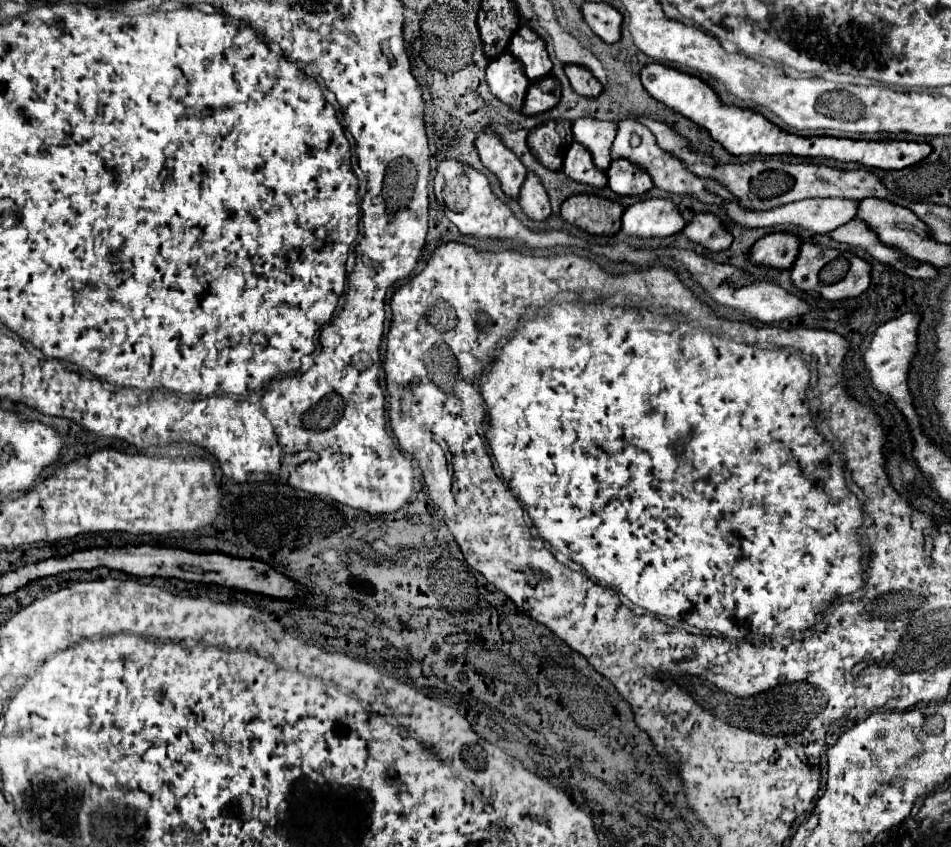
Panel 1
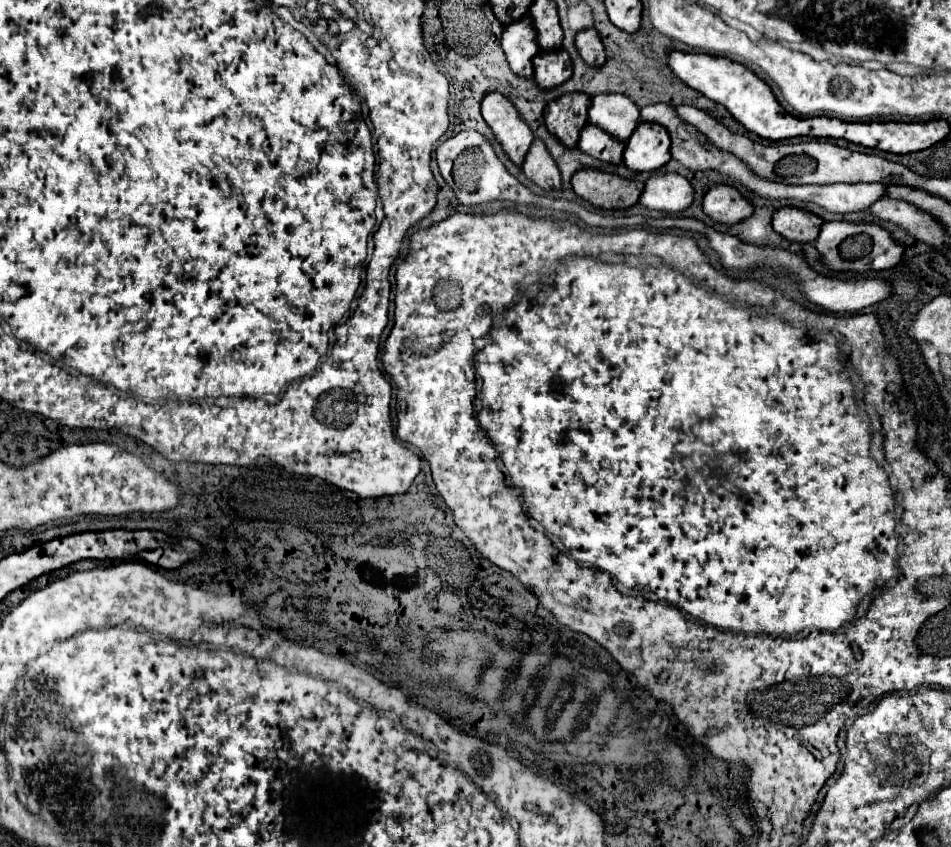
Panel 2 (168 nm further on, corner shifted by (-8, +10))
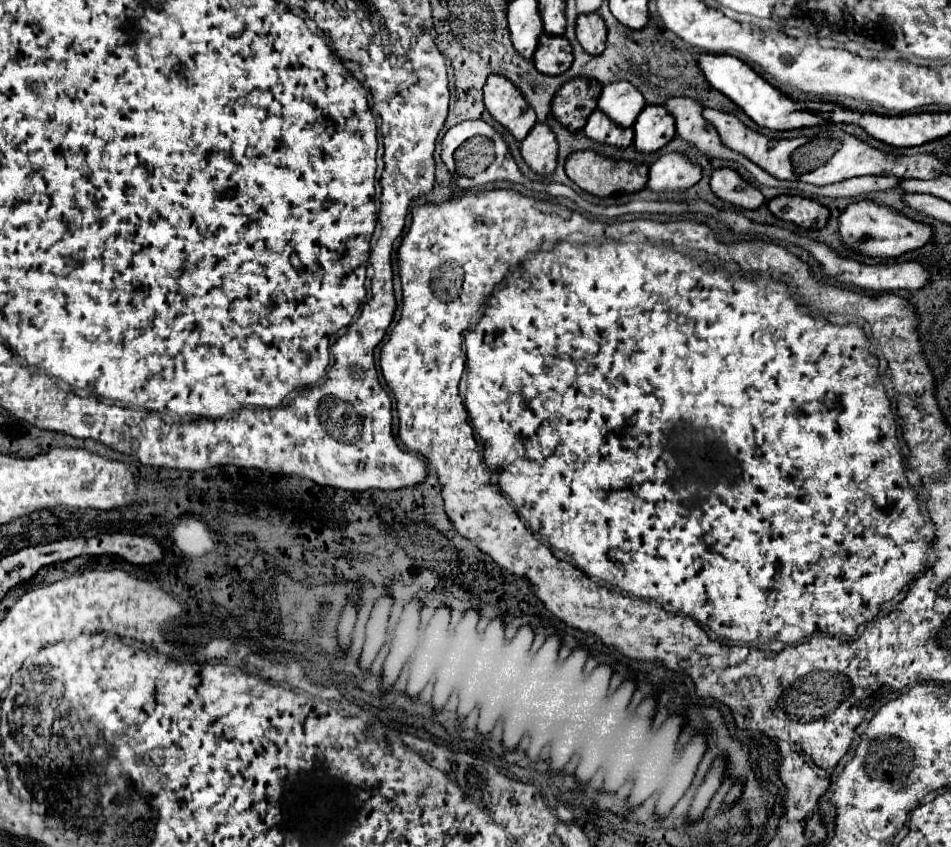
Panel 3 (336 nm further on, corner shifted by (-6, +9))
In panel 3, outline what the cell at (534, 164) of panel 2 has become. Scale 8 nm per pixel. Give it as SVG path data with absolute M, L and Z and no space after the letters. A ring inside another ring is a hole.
M536 123L526 139L522 141L522 157L528 163L528 167L534 173L548 175L556 169L556 153L558 153L558 141L548 125Z

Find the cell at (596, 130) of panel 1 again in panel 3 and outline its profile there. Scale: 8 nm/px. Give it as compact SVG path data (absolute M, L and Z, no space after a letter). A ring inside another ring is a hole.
M612 81L602 87L598 109L620 127L632 127L644 107L646 101L642 93L628 81Z

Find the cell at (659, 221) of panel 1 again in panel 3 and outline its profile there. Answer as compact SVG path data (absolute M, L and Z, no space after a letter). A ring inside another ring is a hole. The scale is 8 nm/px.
M672 151L660 155L650 167L648 187L654 191L676 191L688 189L702 177L702 167L690 161L686 155Z

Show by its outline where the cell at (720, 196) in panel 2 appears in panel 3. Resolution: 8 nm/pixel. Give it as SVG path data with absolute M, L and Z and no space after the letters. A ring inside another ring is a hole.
M730 167L714 169L710 177L710 187L720 199L742 209L758 209L764 203L764 195L760 193L760 189L746 183L740 173Z

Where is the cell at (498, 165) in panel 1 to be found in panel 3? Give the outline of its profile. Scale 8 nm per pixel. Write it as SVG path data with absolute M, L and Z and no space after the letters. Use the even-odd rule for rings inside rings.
M492 73L488 77L484 85L484 103L490 115L518 141L522 141L536 123L536 113L522 97L522 91L500 73Z

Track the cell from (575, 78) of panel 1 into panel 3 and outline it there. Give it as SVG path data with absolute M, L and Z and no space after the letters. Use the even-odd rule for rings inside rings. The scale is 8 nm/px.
M584 13L576 23L576 37L584 51L590 55L600 55L606 47L606 25L598 13Z

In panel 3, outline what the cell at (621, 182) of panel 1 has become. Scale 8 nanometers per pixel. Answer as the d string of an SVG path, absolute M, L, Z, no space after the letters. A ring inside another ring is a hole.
M646 105L634 123L634 133L636 133L634 145L638 151L658 151L676 135L674 117L670 117L670 113L666 113L664 105Z

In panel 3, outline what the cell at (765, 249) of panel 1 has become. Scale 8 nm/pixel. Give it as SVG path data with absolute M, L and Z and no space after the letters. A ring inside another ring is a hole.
M780 195L768 201L770 211L784 221L792 221L804 229L822 229L828 223L830 211L822 203L798 197L798 195Z

